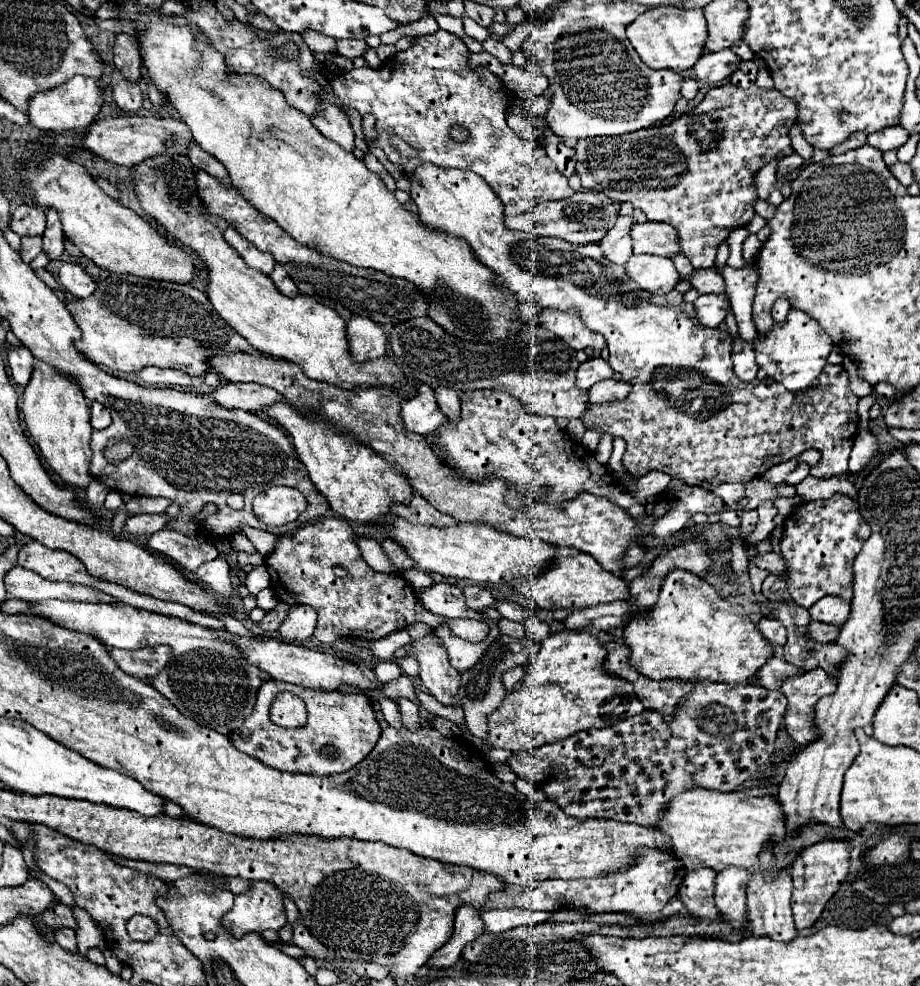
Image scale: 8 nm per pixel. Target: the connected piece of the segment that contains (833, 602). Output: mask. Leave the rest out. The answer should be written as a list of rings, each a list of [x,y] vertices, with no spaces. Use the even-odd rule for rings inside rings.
[[[825,596],[819,602],[815,602],[809,608],[809,612],[811,612],[813,620],[841,626],[849,616],[849,602],[845,602],[845,600],[837,598],[837,596]]]

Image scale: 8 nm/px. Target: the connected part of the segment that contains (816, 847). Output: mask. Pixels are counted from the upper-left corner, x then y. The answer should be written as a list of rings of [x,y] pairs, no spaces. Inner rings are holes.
[[[821,840],[819,844],[811,844],[803,848],[803,852],[795,854],[791,862],[791,878],[795,882],[793,890],[793,916],[797,930],[811,928],[815,920],[821,916],[829,898],[841,888],[849,872],[849,840]]]

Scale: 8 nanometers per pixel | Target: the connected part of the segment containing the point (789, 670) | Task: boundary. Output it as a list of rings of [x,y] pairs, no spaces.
[[[771,656],[771,658],[767,660],[767,664],[763,664],[763,668],[759,668],[755,680],[757,680],[763,688],[767,688],[767,690],[779,690],[779,688],[781,688],[781,682],[783,682],[785,678],[795,676],[795,674],[801,674],[801,672],[803,672],[801,668],[797,668],[797,666],[781,660],[781,658],[777,658],[777,656]]]

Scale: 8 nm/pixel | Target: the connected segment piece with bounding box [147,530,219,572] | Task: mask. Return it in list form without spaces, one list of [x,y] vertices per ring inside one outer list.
[[[159,530],[151,534],[147,544],[155,552],[161,552],[177,564],[181,564],[181,568],[187,572],[197,572],[197,568],[203,562],[215,560],[219,556],[219,550],[211,540],[189,538],[175,530]]]

